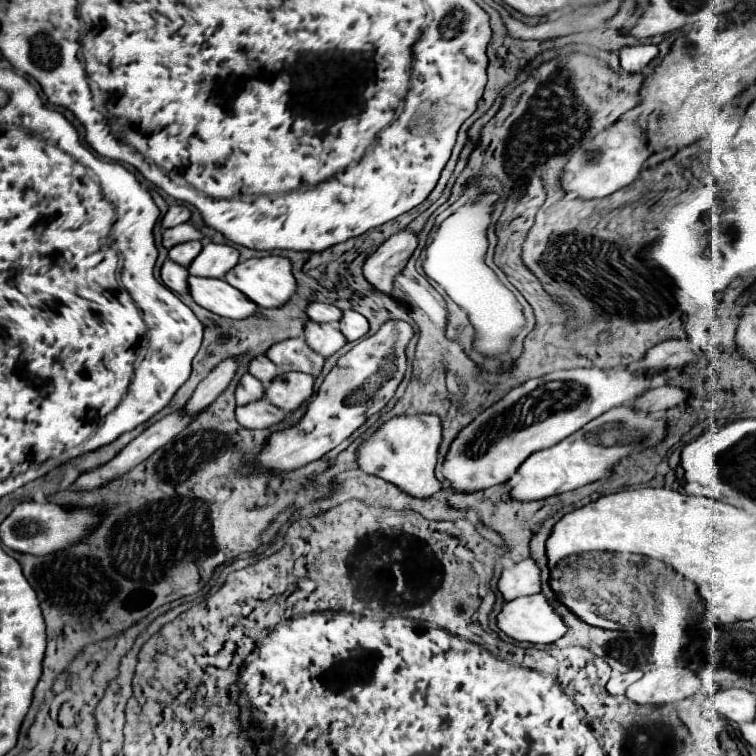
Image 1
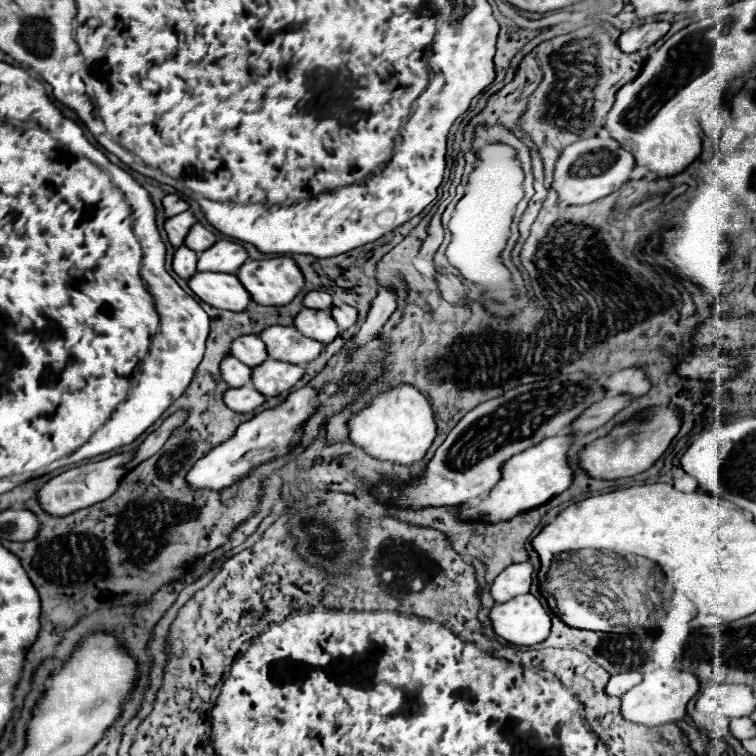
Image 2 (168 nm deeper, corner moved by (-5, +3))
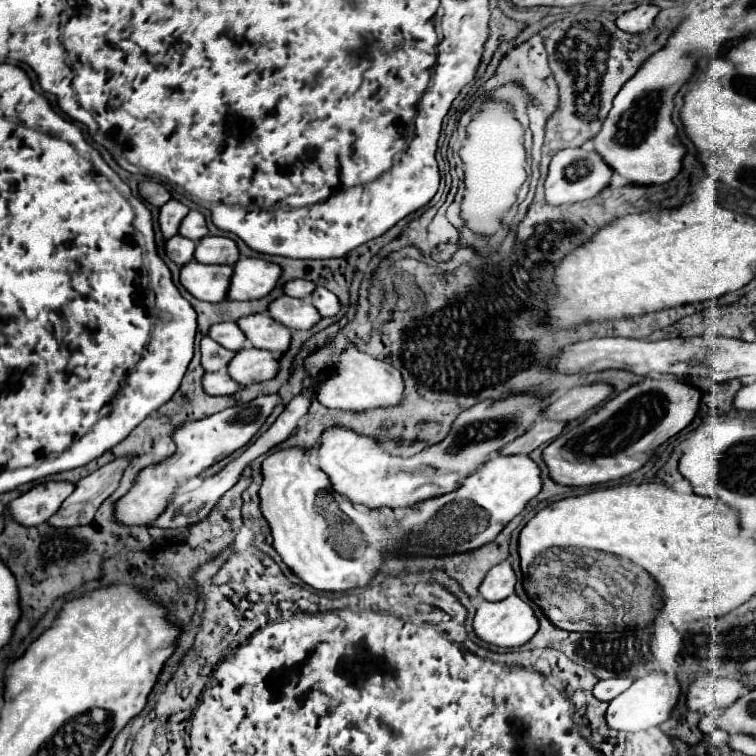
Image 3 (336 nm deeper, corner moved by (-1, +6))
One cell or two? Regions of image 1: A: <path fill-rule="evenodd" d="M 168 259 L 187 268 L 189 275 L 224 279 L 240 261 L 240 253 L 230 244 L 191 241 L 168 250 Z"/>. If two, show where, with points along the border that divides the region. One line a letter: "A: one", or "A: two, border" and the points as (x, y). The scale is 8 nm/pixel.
A: two, border (203, 244), (200, 252), (187, 268)

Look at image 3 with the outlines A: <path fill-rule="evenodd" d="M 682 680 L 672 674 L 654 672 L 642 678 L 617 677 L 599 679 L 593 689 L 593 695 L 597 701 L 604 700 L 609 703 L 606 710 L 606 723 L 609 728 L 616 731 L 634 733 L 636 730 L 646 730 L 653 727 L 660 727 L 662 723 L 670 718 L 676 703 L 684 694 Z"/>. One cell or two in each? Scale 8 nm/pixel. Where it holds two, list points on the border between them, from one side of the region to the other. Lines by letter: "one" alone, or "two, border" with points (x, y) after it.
A: two, border (634, 678), (627, 688), (618, 693), (609, 703)

